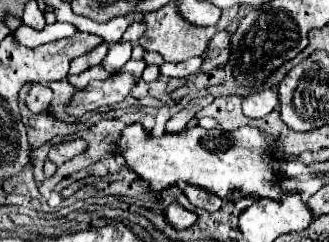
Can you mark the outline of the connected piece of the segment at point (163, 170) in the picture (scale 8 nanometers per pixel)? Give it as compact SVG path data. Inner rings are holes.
M136 122L122 130L116 152L124 158L126 168L142 178L150 190L164 190L178 182L188 182L228 200L236 200L244 194L256 198L280 198L282 194L274 184L276 170L264 162L272 154L270 138L248 126L236 132L194 126L176 134L166 132L156 138Z

